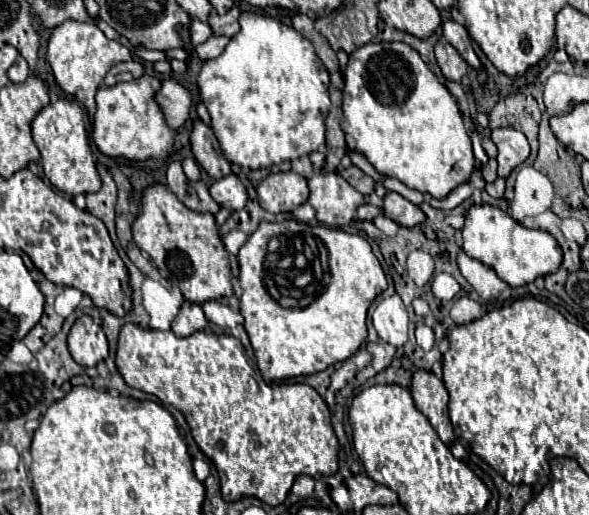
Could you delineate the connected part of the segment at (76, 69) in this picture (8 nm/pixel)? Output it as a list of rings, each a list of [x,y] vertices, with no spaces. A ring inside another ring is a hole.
[[[66,19],[62,25],[58,25],[52,31],[48,41],[48,63],[54,71],[56,83],[62,87],[62,91],[74,95],[80,103],[84,103],[90,117],[96,113],[94,95],[102,85],[102,79],[108,73],[108,69],[120,61],[130,61],[130,59],[132,55],[128,47],[108,39],[92,21],[82,23],[82,21]]]

